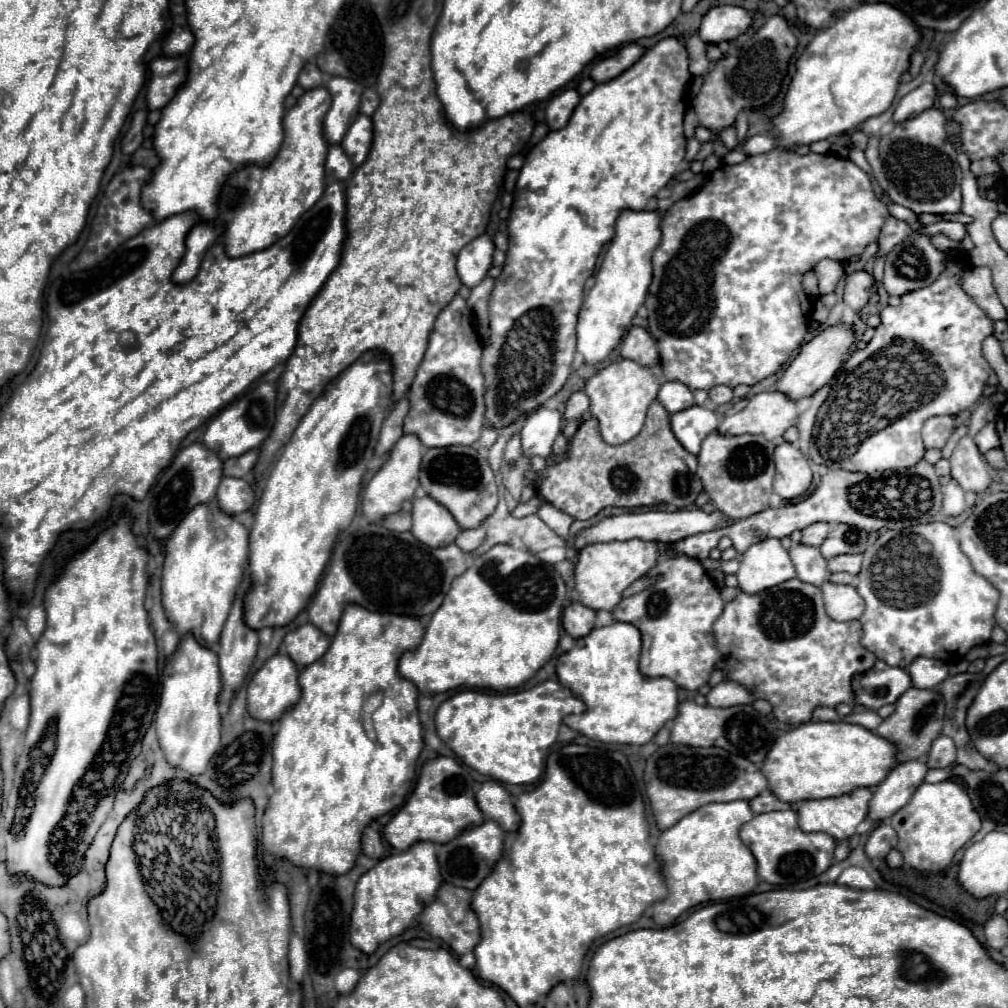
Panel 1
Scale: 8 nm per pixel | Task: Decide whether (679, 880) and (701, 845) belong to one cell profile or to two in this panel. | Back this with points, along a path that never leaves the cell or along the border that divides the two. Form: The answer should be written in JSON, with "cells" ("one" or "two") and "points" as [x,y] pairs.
{"cells":"one","points":[[685,861]]}

